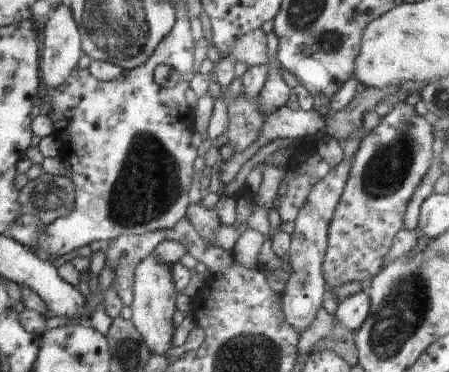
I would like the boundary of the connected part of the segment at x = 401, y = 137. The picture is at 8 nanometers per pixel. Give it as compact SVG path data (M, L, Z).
M405 101L393 106L393 110L381 118L379 125L361 139L359 150L352 157L351 172L328 229L323 278L330 287L340 287L353 281L360 283L375 277L382 270L384 256L392 248L395 235L404 228L407 206L431 168L433 142L432 126Z

